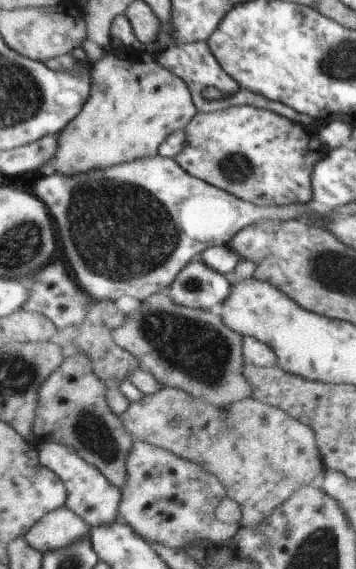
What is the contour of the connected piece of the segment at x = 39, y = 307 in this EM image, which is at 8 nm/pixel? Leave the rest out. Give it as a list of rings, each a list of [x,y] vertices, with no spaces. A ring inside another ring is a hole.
[[[58,260],[50,266],[42,268],[38,274],[34,274],[28,280],[28,290],[30,290],[30,300],[28,300],[28,304],[23,304],[24,310],[42,312],[48,318],[52,318],[60,328],[66,328],[72,324],[81,325],[87,319],[88,306],[92,304],[92,296],[72,278],[64,260]]]

